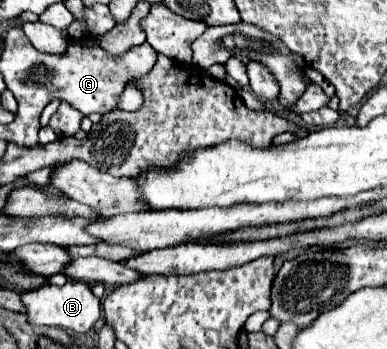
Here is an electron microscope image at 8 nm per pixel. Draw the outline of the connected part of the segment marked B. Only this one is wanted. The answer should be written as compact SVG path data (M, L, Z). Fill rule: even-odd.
M68 281L62 287L46 283L34 291L24 291L22 299L26 303L26 313L32 325L54 325L76 333L86 333L102 317L100 299L96 299L90 291L90 285L82 281Z

